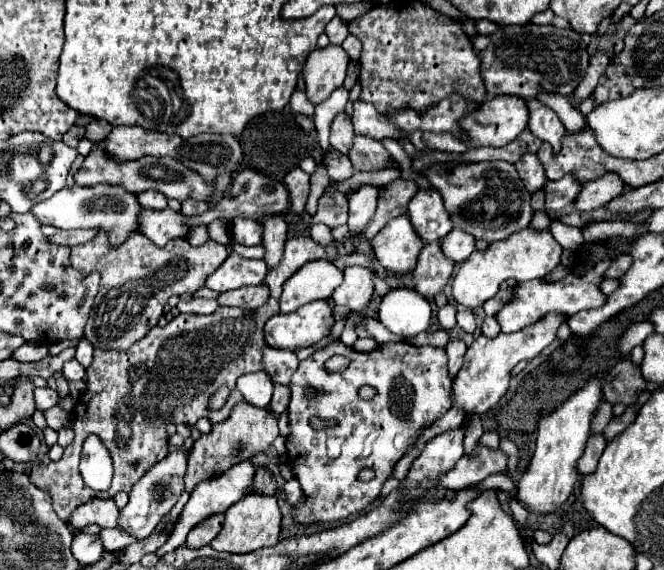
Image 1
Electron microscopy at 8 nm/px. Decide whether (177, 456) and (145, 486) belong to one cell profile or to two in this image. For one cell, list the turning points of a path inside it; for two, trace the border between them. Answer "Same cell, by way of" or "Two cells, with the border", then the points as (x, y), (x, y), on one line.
Same cell, by way of (160, 474)

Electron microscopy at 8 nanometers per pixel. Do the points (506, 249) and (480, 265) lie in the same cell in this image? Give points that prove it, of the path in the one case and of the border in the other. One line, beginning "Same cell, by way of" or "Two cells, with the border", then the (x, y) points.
Same cell, by way of (483, 265)

